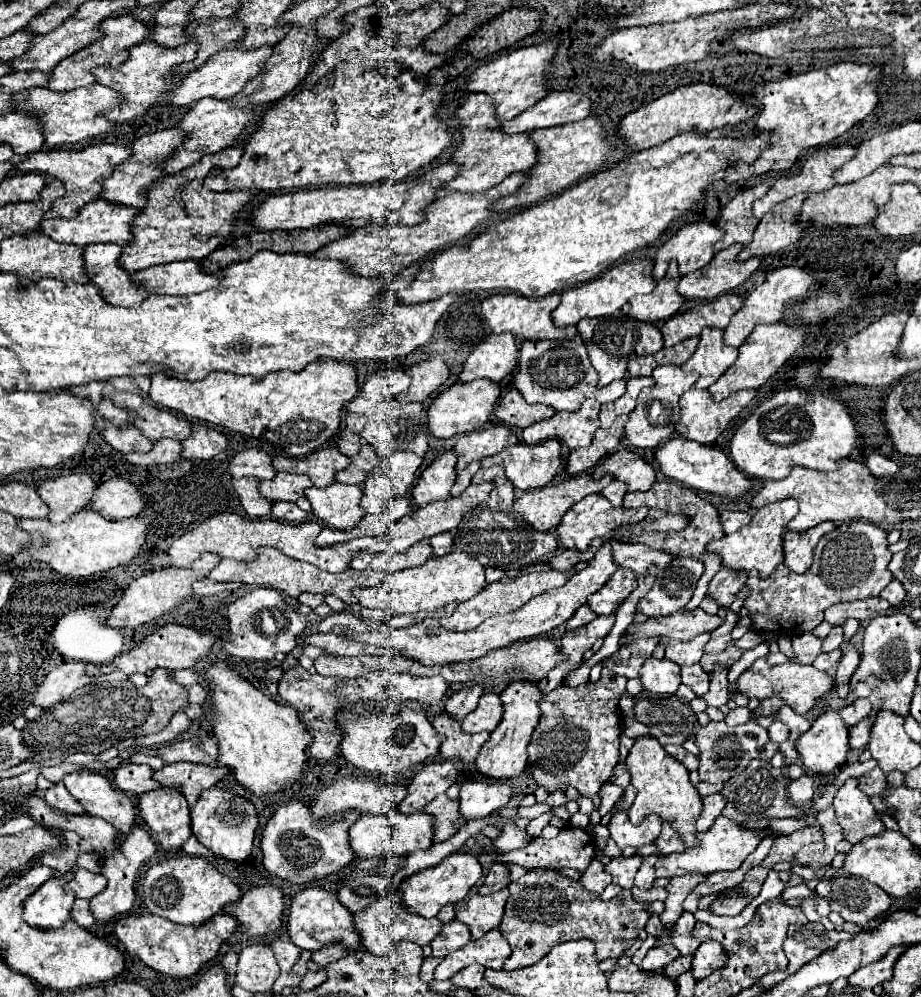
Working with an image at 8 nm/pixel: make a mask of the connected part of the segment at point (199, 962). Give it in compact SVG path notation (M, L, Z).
M135 914L117 920L115 934L119 942L123 942L125 950L131 956L145 962L149 968L175 978L187 978L217 956L219 946L235 932L235 928L237 918L233 918L231 914L217 914L199 926L181 926L153 914L141 914L141 916Z

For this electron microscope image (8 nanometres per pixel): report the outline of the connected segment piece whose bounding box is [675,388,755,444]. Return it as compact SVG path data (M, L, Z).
M691 388L689 392L685 392L681 398L679 398L679 406L681 406L681 418L679 422L675 424L675 432L683 438L689 438L689 440L695 440L695 442L701 442L701 444L713 444L715 438L727 428L727 424L751 402L751 398L755 396L755 390L741 390L741 392L735 392L731 396L727 396L725 400L721 402L713 402L713 398L709 396L709 390L697 390L697 388Z

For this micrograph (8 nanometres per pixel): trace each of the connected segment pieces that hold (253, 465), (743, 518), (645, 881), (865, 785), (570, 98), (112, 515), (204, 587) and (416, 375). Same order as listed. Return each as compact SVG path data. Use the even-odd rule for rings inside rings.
M247 448L235 454L233 460L229 462L229 472L233 478L253 476L257 480L271 480L275 476L271 456L259 448Z
M724 510L719 514L720 521L723 522L725 534L737 531L739 528L749 524L752 516L748 512Z
M645 856L643 858L643 864L635 874L635 886L639 886L639 888L651 888L653 886L653 880L657 878L655 868L653 868L655 862L657 862L657 856Z
M873 768L867 776L859 778L859 788L867 796L881 796L881 788L885 788L885 774L879 768Z
M577 90L551 92L549 96L539 100L533 108L527 108L513 120L503 122L503 130L511 134L533 132L539 128L575 122L591 114L593 114L593 102L585 92Z
M115 478L95 488L89 508L105 516L107 520L123 520L137 516L141 512L143 498L131 482Z
M209 578L205 580L196 581L192 585L192 590L195 595L200 597L213 596L218 592L231 592L231 590L237 590L239 584L237 582L211 582Z
M431 358L419 362L407 370L411 376L411 386L407 392L397 396L399 402L425 402L431 394L435 394L445 380L449 378L449 368L441 358Z

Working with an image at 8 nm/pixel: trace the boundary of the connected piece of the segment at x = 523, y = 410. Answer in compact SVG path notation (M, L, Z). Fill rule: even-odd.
M509 390L497 404L495 416L507 428L527 428L533 422L553 416L555 410L543 404L527 404L517 390Z

